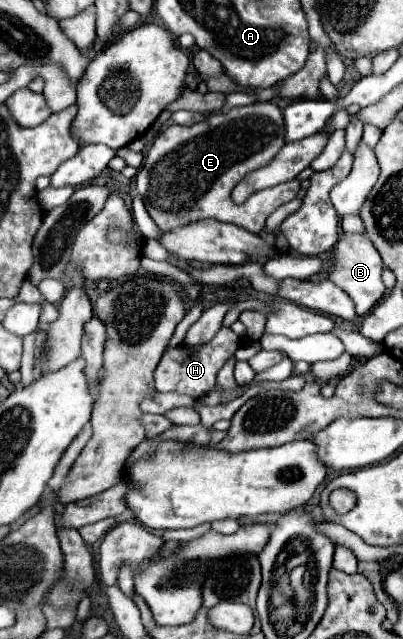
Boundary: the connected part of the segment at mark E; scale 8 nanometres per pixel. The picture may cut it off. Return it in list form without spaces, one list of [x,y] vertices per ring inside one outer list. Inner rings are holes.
[[[276,103],[234,107],[228,113],[208,115],[208,119],[192,127],[174,123],[156,135],[150,155],[146,155],[144,165],[140,167],[136,175],[138,195],[162,231],[212,217],[244,227],[250,233],[260,233],[266,217],[276,207],[296,197],[300,183],[290,181],[266,191],[258,191],[242,205],[232,203],[230,191],[248,171],[266,165],[282,145],[284,119]]]

